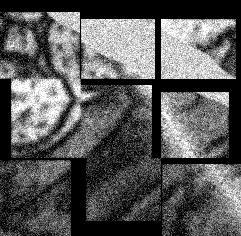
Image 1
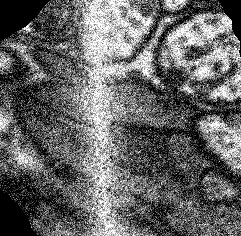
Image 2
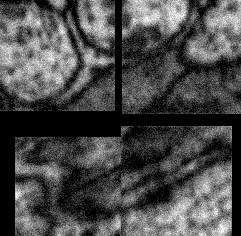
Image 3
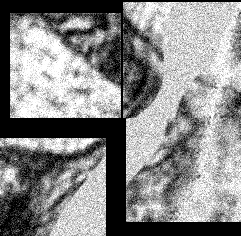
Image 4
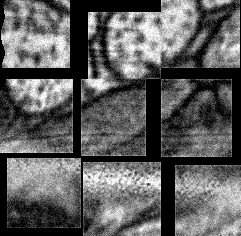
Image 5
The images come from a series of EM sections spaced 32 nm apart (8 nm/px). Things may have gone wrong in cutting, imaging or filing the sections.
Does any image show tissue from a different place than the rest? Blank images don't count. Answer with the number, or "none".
4

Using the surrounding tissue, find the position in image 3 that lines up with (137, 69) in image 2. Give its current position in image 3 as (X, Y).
(92, 66)

